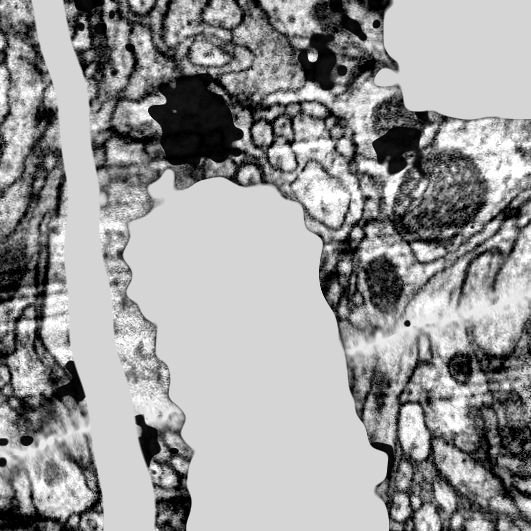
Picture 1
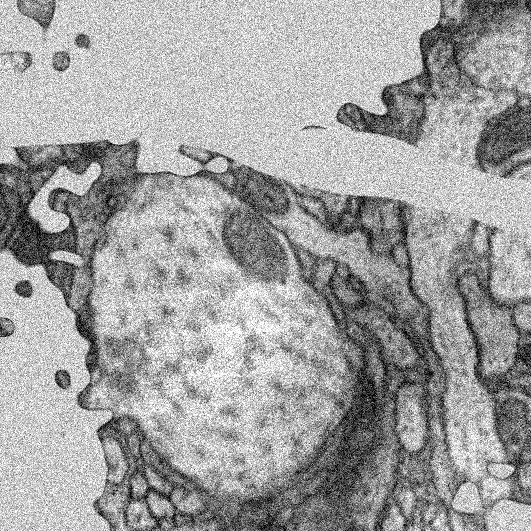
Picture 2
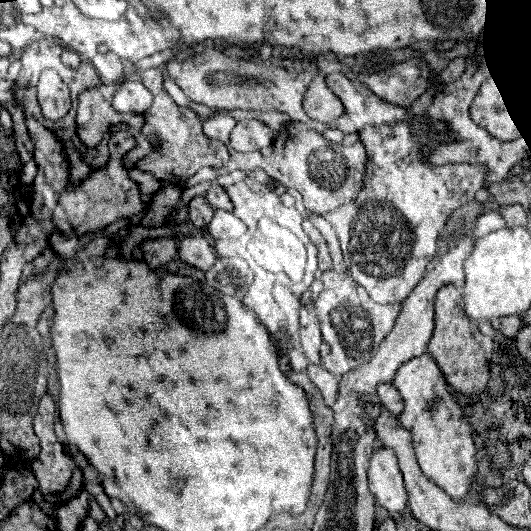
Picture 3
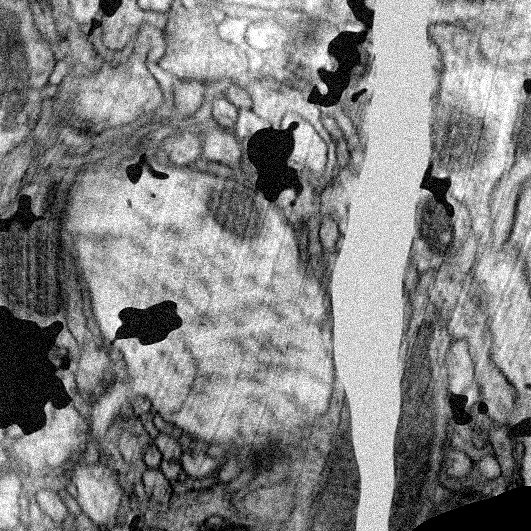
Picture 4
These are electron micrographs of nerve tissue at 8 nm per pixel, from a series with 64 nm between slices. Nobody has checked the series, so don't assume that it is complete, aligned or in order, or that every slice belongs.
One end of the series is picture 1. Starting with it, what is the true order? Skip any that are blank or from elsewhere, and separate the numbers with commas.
1, 3, 4, 2

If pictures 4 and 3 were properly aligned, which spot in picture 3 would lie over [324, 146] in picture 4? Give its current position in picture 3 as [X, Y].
[302, 250]

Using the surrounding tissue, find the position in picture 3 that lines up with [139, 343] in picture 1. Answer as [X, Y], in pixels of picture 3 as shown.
[120, 436]

